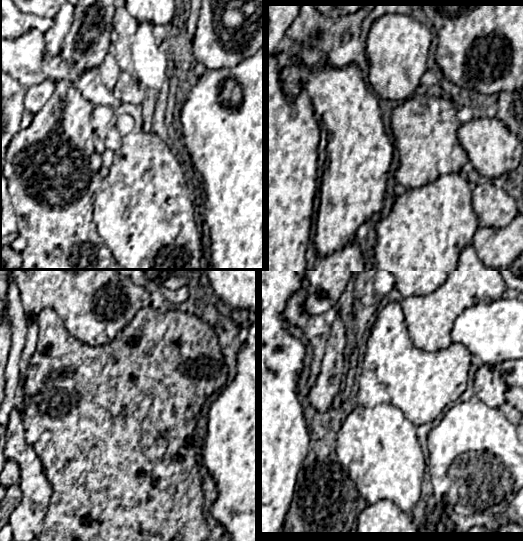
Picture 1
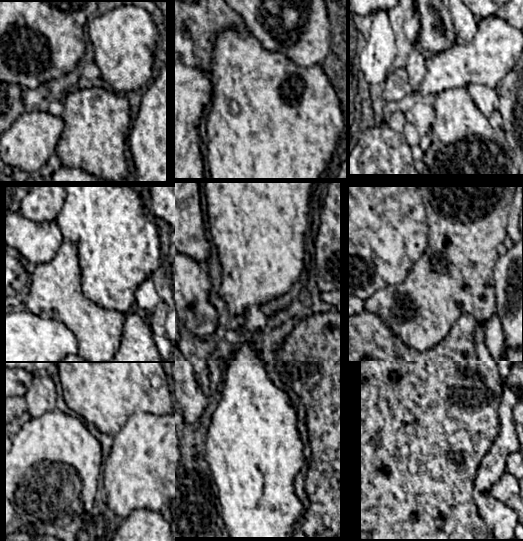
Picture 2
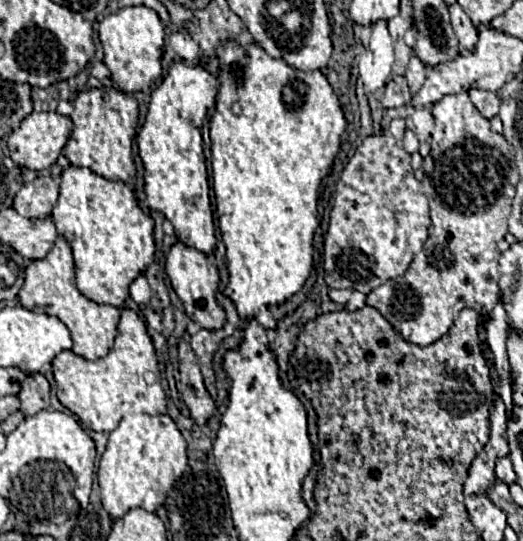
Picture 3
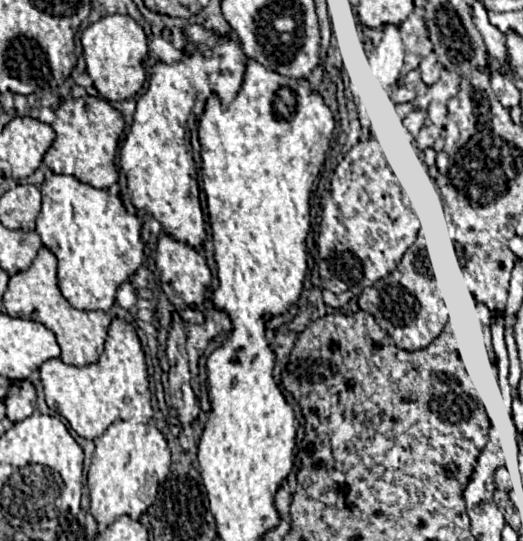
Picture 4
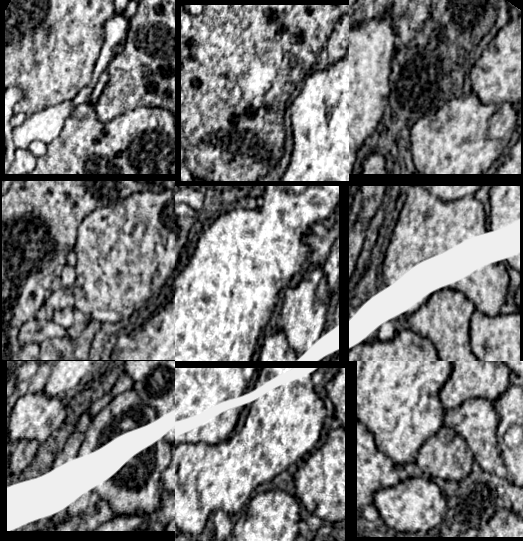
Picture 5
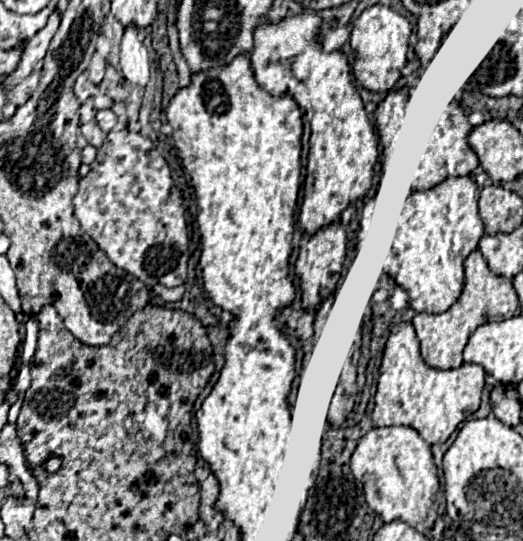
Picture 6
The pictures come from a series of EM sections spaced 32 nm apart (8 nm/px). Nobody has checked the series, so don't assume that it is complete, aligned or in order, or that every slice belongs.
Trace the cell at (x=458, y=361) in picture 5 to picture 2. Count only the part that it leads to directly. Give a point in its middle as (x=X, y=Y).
(x=55, y=294)

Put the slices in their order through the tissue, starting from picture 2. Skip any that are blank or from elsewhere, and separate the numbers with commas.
2, 3, 1, 4, 6, 5

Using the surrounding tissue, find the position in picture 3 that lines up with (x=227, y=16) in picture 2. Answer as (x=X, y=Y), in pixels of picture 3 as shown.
(x=230, y=19)

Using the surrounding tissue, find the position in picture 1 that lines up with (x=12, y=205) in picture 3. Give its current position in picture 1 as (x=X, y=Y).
(x=517, y=211)

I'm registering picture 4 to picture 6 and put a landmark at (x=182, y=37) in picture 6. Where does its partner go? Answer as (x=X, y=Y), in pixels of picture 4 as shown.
(x=314, y=48)

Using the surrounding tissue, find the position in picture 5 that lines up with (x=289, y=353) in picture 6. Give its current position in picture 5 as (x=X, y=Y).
(x=327, y=207)

